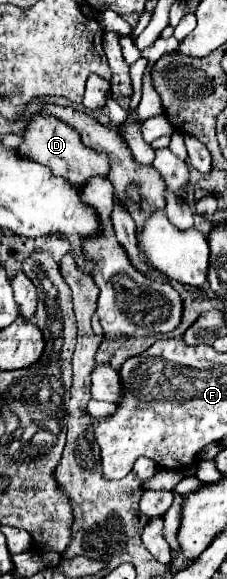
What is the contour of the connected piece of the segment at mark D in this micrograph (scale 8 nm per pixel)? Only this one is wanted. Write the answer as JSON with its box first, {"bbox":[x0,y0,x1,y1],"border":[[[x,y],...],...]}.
{"bbox":[17,114,109,184],"border":[[[35,114],[31,118],[31,122],[27,124],[27,128],[23,132],[23,142],[17,148],[17,152],[19,152],[19,156],[27,156],[29,160],[49,166],[55,176],[63,176],[65,180],[69,180],[73,184],[85,184],[93,176],[107,176],[107,170],[109,170],[109,162],[107,162],[105,154],[85,148],[81,144],[79,134],[71,126],[67,126],[61,120],[47,116],[47,114]]]}

